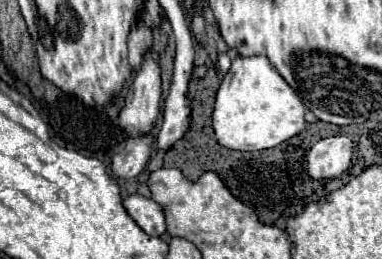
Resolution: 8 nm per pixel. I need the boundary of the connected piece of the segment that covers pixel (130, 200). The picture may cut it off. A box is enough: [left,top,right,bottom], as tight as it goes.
[122,195,166,237]

